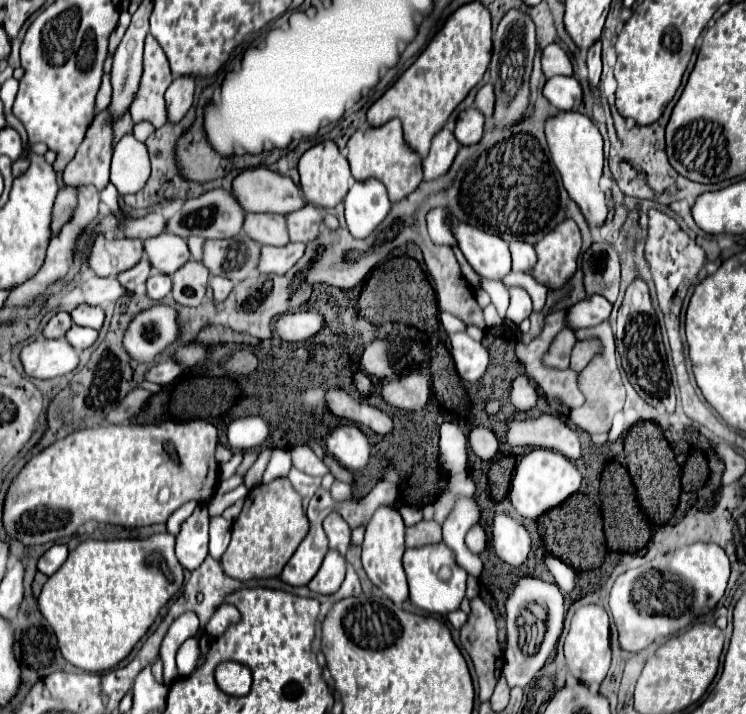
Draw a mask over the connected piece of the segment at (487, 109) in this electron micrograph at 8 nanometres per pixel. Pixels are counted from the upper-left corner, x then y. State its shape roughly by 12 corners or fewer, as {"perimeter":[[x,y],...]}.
{"perimeter":[[486,84],[476,94],[476,106],[486,116],[494,116],[494,86]]}

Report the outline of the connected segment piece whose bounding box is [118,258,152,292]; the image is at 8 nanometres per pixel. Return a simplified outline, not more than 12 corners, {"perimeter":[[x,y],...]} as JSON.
{"perimeter":[[144,260],[118,276],[130,292],[146,284],[152,266]]}

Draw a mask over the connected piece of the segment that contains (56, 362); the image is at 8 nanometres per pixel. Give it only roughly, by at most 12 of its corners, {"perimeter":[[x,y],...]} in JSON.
{"perimeter":[[66,338],[34,340],[20,358],[40,380],[70,374],[78,352]]}

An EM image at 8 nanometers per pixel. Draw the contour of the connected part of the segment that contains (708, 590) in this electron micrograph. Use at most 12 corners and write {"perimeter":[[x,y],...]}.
{"perimeter":[[696,542],[618,576],[610,612],[640,652],[716,606],[730,564]]}

